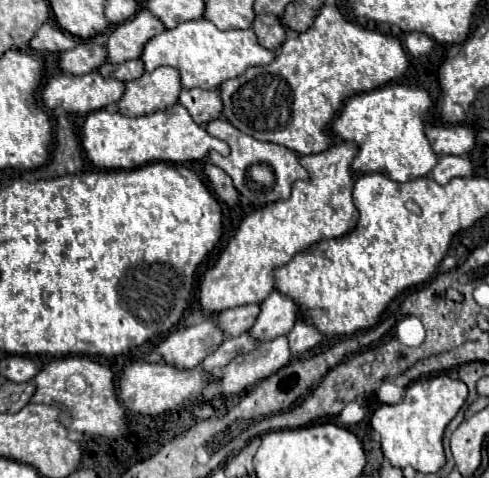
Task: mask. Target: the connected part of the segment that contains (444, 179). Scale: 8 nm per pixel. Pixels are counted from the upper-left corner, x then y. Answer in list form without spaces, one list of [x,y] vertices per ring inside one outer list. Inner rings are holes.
[[[441,156],[439,164],[431,170],[431,178],[439,184],[447,184],[453,178],[463,178],[473,174],[473,164],[467,156]]]

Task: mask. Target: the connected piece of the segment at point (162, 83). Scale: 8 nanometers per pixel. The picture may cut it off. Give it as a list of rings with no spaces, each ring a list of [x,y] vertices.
[[[157,68],[155,72],[145,72],[141,78],[127,82],[125,94],[117,106],[125,116],[147,116],[177,104],[181,90],[177,68]]]

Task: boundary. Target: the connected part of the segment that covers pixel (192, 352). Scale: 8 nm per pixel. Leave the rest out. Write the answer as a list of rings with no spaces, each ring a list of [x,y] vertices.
[[[207,318],[201,324],[179,328],[171,332],[159,346],[157,352],[163,356],[165,362],[169,362],[175,368],[195,368],[209,356],[209,352],[215,352],[227,336],[223,330],[215,324],[213,318]]]

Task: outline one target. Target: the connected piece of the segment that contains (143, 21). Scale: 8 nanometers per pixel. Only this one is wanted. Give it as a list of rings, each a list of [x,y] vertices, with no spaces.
[[[147,8],[139,10],[131,20],[119,24],[107,42],[109,50],[109,62],[121,64],[125,60],[133,60],[141,56],[141,48],[145,46],[145,40],[151,40],[153,36],[161,34],[165,26],[157,16],[153,16]]]

